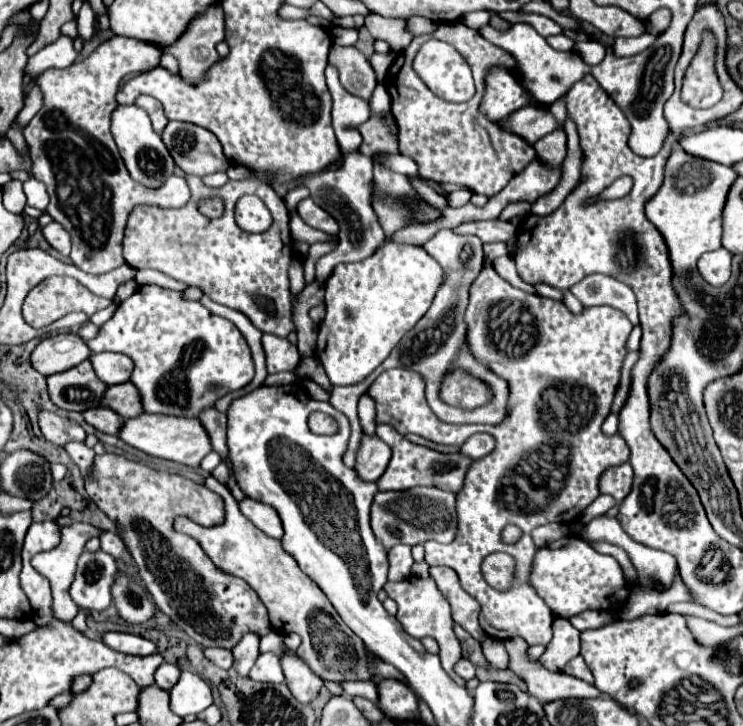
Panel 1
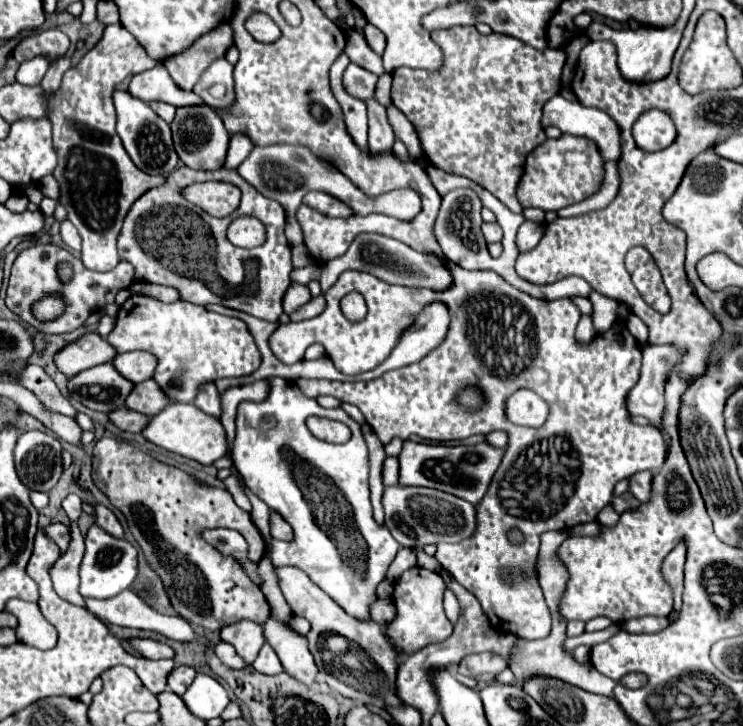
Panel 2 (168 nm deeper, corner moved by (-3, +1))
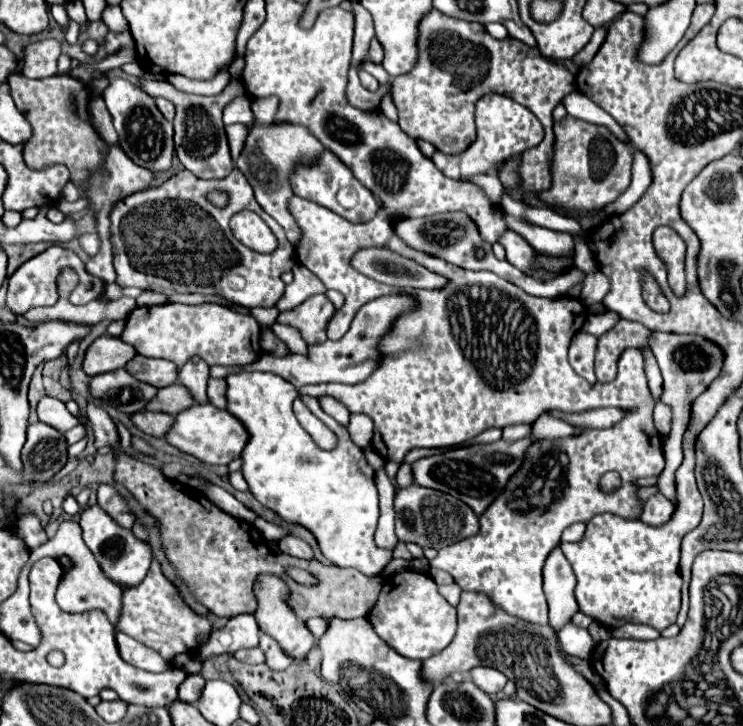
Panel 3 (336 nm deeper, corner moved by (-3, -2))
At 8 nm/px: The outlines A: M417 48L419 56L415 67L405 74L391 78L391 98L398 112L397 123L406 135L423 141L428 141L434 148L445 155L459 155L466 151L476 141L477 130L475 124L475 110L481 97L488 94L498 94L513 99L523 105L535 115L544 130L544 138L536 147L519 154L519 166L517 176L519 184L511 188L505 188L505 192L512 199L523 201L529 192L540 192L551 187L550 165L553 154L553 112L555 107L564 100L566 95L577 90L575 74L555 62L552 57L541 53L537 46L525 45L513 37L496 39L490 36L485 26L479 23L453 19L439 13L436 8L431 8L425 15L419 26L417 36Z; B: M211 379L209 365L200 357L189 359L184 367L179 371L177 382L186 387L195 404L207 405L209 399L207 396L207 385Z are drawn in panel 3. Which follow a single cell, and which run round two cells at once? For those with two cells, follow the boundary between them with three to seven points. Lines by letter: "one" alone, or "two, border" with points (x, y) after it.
A: one
B: one

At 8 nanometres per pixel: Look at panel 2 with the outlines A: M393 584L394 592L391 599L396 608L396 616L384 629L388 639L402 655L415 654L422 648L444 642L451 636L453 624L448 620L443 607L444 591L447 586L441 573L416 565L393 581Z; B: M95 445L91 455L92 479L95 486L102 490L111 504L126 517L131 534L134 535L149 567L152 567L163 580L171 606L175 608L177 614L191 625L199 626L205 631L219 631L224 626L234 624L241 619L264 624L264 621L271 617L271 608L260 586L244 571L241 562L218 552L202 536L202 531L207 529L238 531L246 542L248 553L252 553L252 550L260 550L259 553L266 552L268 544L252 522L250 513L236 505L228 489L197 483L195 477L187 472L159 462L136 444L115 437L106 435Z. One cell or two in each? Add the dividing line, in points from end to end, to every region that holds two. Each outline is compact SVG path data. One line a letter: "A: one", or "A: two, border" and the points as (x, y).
A: one
B: one

